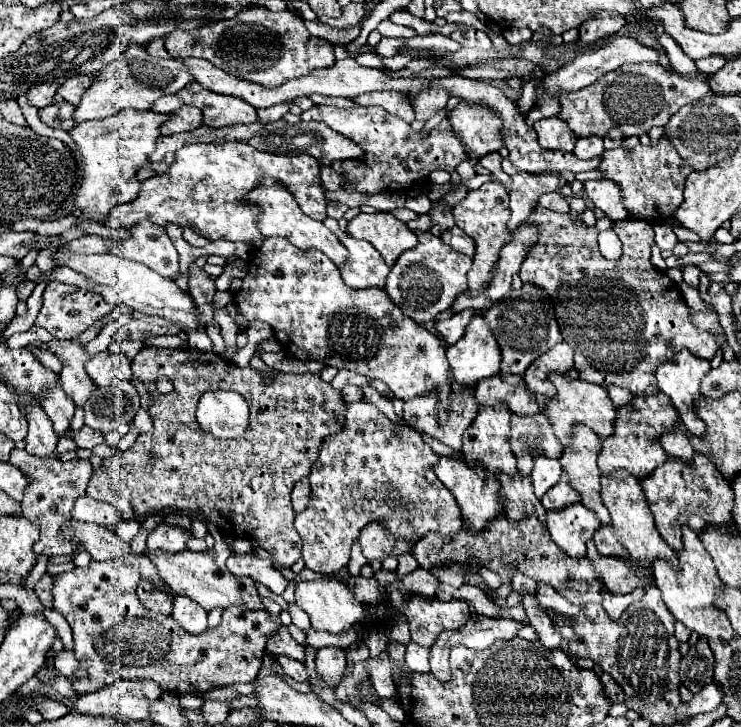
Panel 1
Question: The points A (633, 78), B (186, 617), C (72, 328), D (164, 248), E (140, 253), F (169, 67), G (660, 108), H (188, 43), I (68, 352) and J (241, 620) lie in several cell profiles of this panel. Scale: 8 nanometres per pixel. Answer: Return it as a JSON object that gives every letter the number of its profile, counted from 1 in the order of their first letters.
{"A":1,"B":2,"C":3,"D":4,"E":4,"F":5,"G":1,"H":6,"I":7,"J":8}

